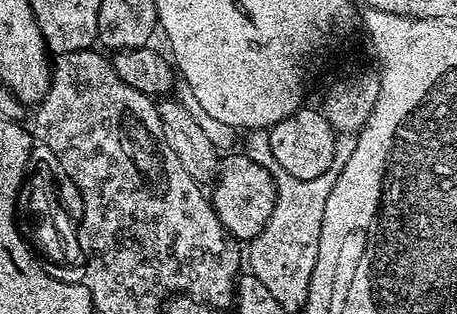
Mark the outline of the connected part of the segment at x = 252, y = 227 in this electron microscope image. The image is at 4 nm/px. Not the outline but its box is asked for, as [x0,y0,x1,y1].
[212,152,277,244]

